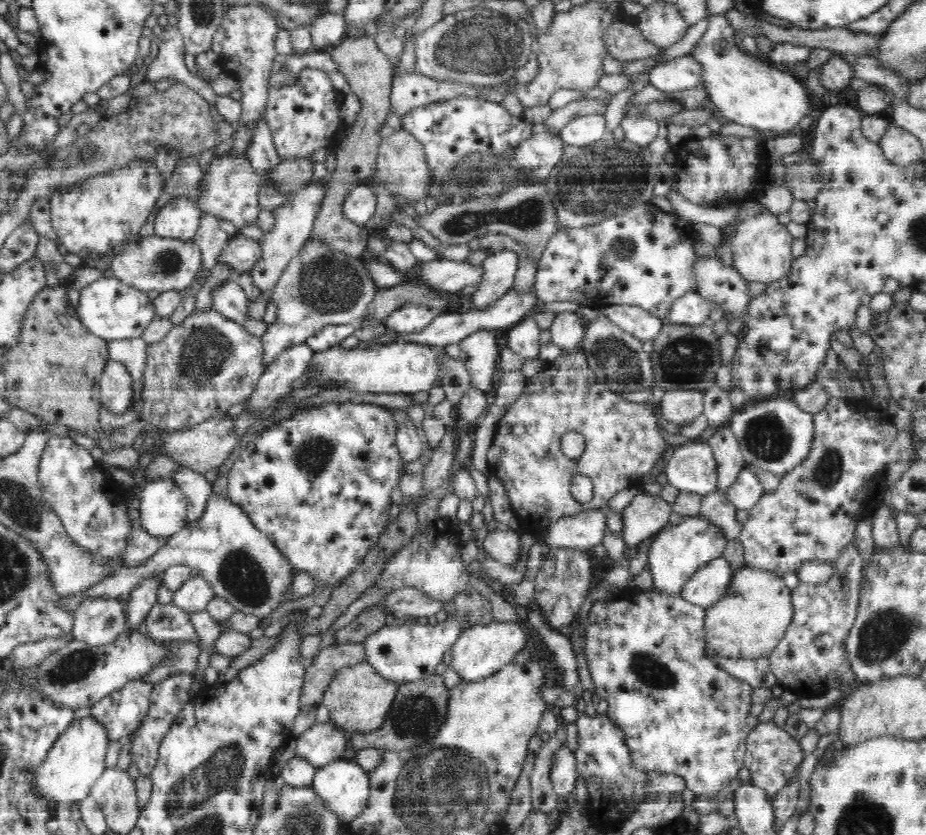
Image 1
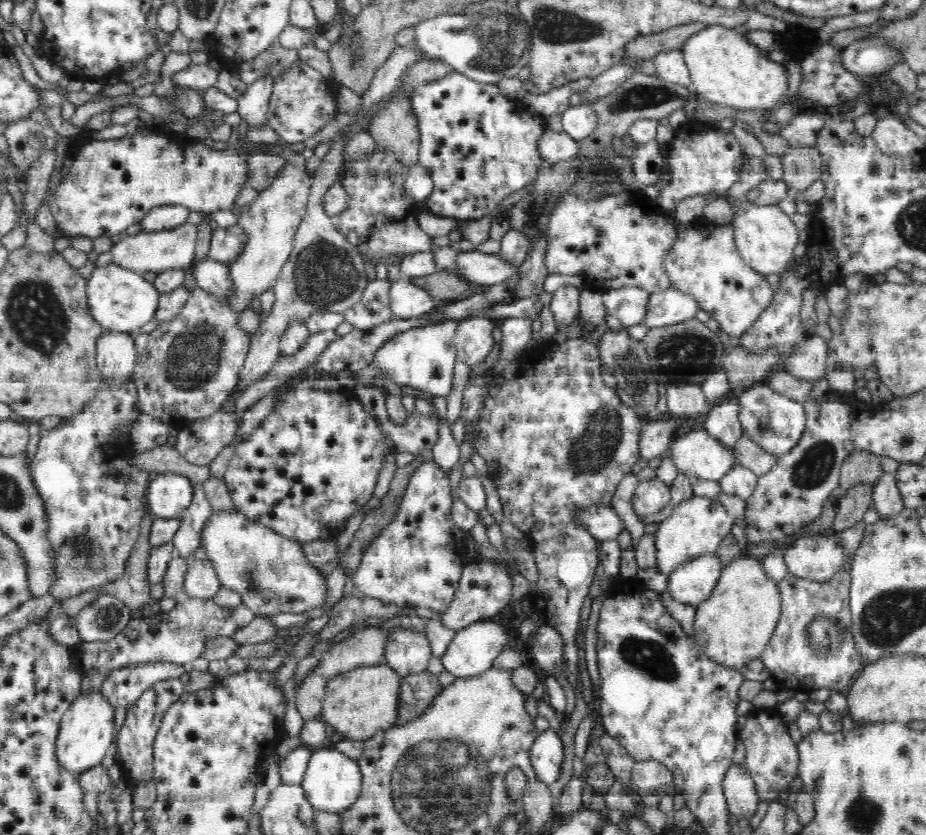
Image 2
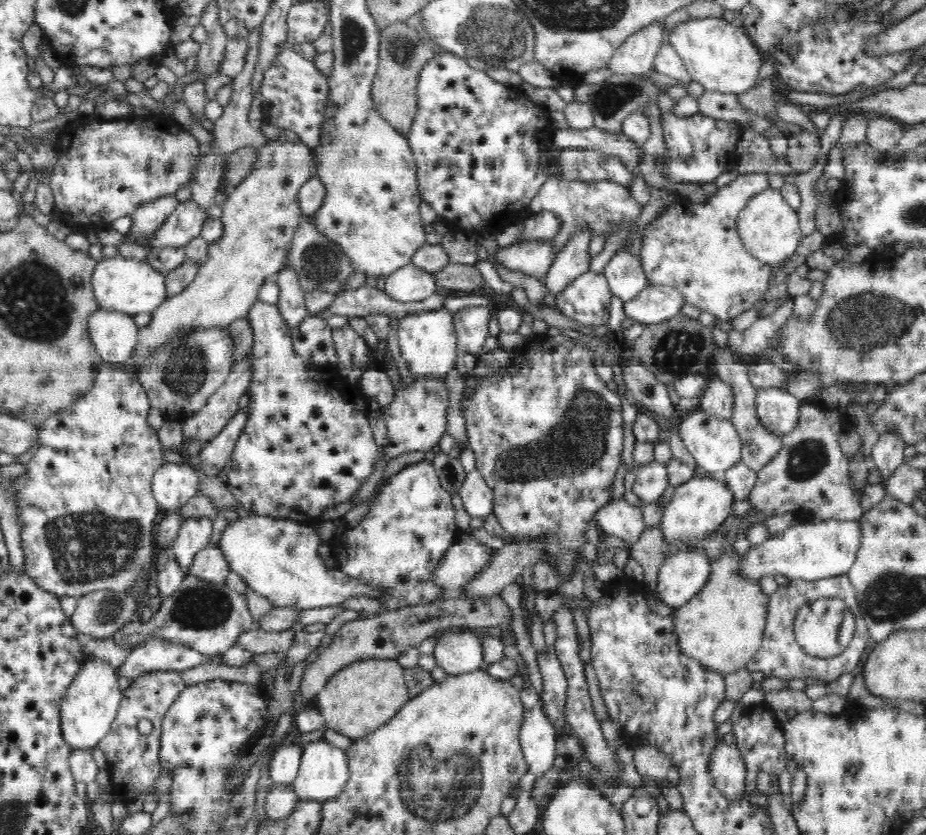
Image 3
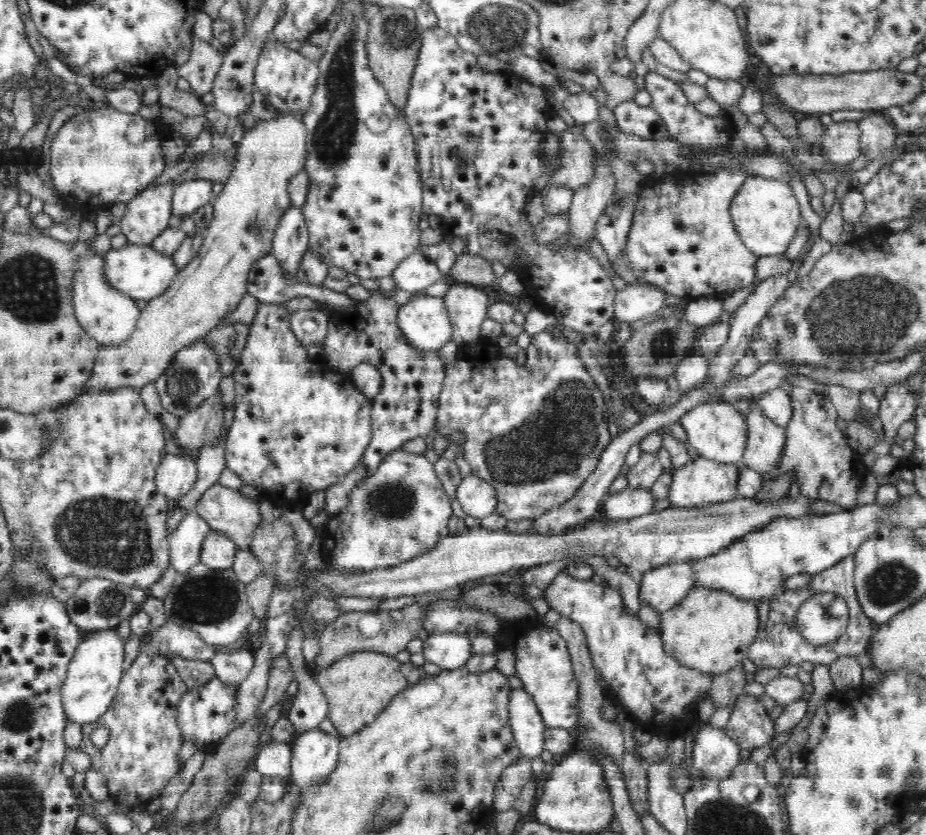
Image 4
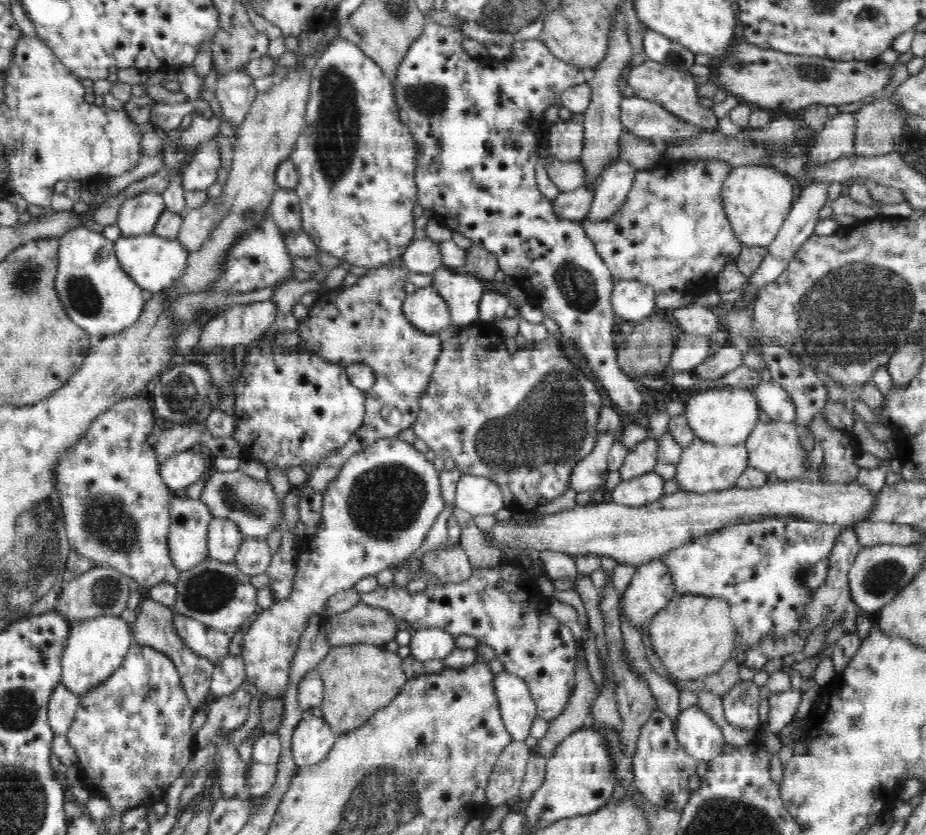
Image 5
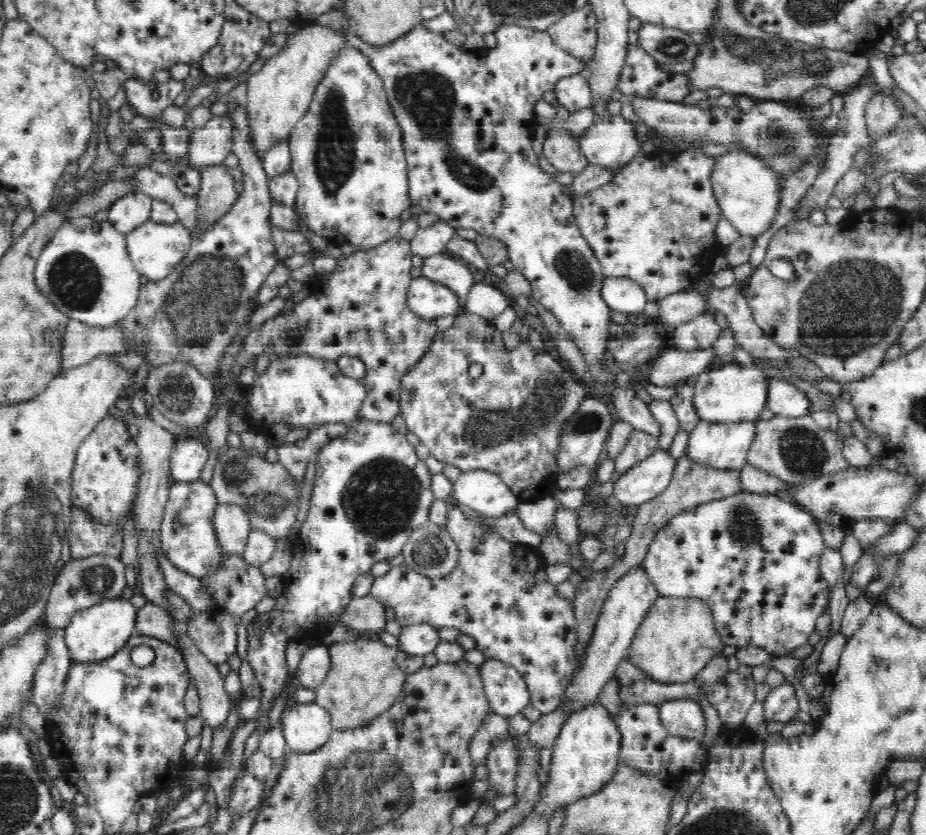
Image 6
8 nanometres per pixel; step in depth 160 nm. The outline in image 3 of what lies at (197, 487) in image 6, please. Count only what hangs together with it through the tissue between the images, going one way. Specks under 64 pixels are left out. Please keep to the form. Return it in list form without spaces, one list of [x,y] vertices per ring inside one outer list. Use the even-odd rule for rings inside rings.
[[[212,518],[186,519],[181,522],[176,540],[171,546],[172,557],[188,569],[196,553],[204,550],[212,538]]]

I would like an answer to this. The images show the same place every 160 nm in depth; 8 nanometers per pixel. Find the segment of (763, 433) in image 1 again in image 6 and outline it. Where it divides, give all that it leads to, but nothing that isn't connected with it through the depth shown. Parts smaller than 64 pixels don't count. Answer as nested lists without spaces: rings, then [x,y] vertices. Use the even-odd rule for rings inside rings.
[[[770,378],[766,408],[774,416],[800,418],[810,414],[811,403],[806,393],[785,380]]]

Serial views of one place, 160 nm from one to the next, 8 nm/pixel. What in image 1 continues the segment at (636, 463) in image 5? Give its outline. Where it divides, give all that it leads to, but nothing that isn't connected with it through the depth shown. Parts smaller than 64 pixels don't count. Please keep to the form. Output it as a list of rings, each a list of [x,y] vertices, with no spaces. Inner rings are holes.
[[[639,489],[632,502],[621,511],[622,539],[626,560],[635,557],[640,546],[650,544],[664,529],[670,526],[673,505],[667,505],[661,497],[654,497]]]

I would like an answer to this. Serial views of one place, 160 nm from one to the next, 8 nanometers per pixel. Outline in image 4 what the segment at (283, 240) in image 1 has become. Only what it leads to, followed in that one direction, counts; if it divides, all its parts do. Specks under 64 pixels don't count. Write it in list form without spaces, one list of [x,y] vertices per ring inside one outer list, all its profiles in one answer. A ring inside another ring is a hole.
[[[280,115],[271,121],[259,120],[256,126],[245,131],[237,150],[237,163],[223,191],[214,197],[214,220],[202,233],[202,246],[198,256],[180,271],[164,294],[148,301],[141,310],[133,337],[118,348],[102,348],[98,352],[96,368],[89,388],[133,387],[142,389],[156,381],[183,347],[206,338],[211,330],[220,327],[222,320],[234,314],[249,293],[249,276],[258,261],[272,255],[277,228],[292,207],[289,195],[291,180],[304,172],[308,156],[307,130],[296,115]]]

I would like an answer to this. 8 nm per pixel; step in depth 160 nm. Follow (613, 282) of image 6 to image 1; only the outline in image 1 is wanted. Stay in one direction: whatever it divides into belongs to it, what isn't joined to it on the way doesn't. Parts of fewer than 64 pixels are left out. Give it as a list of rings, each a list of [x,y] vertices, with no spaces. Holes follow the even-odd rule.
[[[699,292],[688,293],[680,300],[674,301],[667,322],[692,327],[704,326],[704,322],[710,320],[710,314],[714,307],[713,302]]]

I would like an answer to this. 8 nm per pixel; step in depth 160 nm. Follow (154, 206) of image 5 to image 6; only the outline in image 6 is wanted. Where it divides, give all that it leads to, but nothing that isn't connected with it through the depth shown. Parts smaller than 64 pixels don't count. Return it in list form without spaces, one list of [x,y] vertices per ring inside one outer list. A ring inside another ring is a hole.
[[[135,190],[113,202],[107,210],[107,220],[118,232],[126,234],[151,220],[152,205],[153,198],[150,195]]]

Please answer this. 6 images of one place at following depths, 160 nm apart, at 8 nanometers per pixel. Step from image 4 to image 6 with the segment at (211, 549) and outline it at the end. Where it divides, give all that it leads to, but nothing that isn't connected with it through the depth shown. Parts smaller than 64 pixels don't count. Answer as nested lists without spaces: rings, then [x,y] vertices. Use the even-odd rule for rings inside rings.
[[[219,504],[215,508],[213,523],[222,552],[242,558],[248,535],[253,529],[244,507],[238,504]]]

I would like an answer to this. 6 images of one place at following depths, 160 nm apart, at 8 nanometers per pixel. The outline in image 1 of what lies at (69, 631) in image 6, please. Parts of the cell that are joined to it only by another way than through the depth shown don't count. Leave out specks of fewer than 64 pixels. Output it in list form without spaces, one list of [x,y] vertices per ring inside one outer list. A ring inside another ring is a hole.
[[[90,716],[81,721],[73,719],[42,762],[30,770],[30,793],[34,793],[38,801],[42,799],[50,805],[62,805],[70,810],[78,808],[78,804],[91,795],[94,783],[107,769],[104,765],[107,749],[108,737],[104,727],[94,723]]]

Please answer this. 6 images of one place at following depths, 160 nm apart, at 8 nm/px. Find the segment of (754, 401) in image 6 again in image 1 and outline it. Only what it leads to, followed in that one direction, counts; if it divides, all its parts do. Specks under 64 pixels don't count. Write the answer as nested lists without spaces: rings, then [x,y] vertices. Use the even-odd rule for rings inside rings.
[[[696,442],[680,445],[672,451],[672,457],[666,464],[666,480],[679,493],[698,494],[706,496],[714,493],[717,484],[716,461],[709,443]]]

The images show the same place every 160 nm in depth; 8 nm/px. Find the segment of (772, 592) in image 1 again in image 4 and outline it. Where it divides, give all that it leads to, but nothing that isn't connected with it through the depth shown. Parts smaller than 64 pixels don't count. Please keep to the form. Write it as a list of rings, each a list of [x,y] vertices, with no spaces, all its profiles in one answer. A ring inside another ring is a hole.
[[[696,586],[674,608],[661,612],[665,651],[678,662],[717,675],[732,670],[749,656],[750,645],[760,630],[756,600],[740,598],[723,588]]]

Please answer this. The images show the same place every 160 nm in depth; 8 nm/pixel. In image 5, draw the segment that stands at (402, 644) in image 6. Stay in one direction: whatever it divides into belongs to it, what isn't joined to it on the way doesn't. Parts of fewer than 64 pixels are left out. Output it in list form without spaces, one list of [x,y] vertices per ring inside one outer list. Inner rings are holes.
[[[438,628],[417,630],[412,634],[409,647],[411,656],[422,662],[434,659],[444,662],[458,649],[457,637],[447,630]]]

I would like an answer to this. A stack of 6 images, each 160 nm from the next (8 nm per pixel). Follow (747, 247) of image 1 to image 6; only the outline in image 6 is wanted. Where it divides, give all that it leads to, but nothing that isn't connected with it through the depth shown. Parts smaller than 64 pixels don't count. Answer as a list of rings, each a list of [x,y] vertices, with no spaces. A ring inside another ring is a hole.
[[[740,149],[722,153],[715,158],[716,165],[710,173],[710,180],[723,217],[731,222],[741,236],[760,236],[770,228],[778,213],[782,188],[780,179],[758,157]]]

